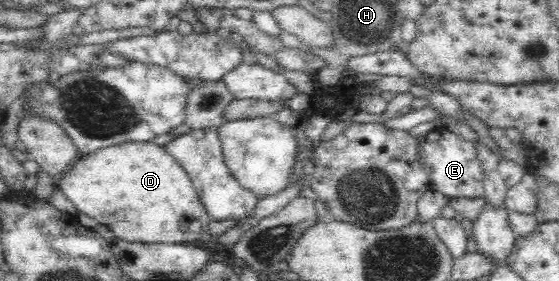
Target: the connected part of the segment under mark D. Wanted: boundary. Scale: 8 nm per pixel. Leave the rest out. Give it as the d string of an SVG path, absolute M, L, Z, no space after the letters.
M130 142L107 146L80 156L69 172L61 178L57 187L76 206L78 212L95 218L97 222L109 226L117 238L127 242L145 244L191 244L208 231L212 222L207 207L203 205L189 173L170 154L165 146L153 142Z

